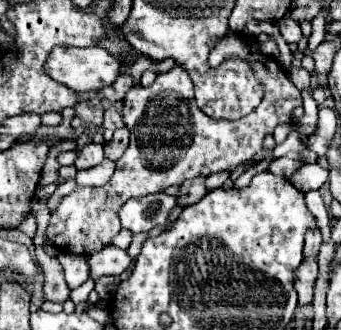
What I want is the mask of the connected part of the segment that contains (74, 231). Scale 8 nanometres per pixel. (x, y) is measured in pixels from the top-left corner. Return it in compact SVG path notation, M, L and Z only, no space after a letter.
M226 35L208 55L208 65L210 67L218 67L224 61L238 57L242 61L250 63L250 69L254 73L254 77L262 83L264 87L264 97L262 103L248 113L242 119L230 121L230 119L214 119L208 117L204 111L198 109L196 101L194 101L194 89L192 89L192 79L188 75L188 71L180 65L176 65L174 69L160 73L156 77L156 81L150 87L132 87L126 97L124 97L124 125L130 129L130 145L126 149L126 153L118 159L116 163L116 171L112 175L112 179L102 185L102 187L80 187L76 191L72 191L70 195L62 197L58 207L50 213L50 223L46 229L46 241L50 241L54 247L58 247L60 251L68 251L74 255L84 255L90 257L98 251L102 251L102 247L110 245L112 239L120 233L122 225L120 225L120 217L118 211L120 207L134 195L150 195L150 193L160 193L170 185L182 185L186 179L194 179L196 175L212 175L216 171L222 169L234 169L236 165L252 159L252 155L256 151L260 151L262 147L262 139L264 135L272 133L274 127L278 123L288 123L292 121L292 109L296 105L302 105L302 95L296 89L296 85L290 81L288 73L278 65L276 59L270 59L266 55L260 53L258 49L258 41L248 39L250 43L246 43L246 37L240 35Z

